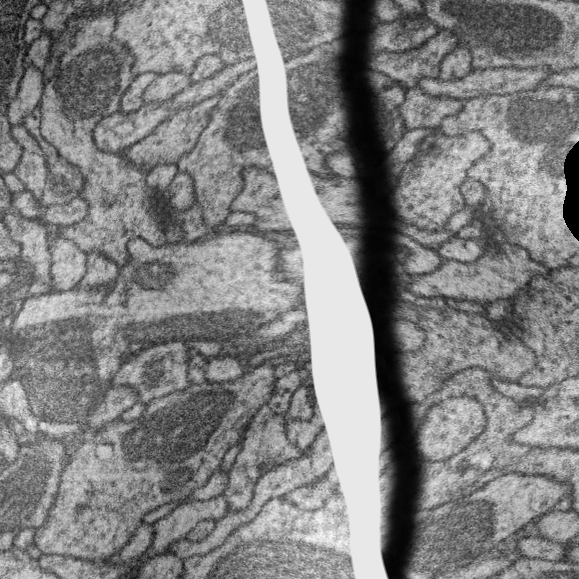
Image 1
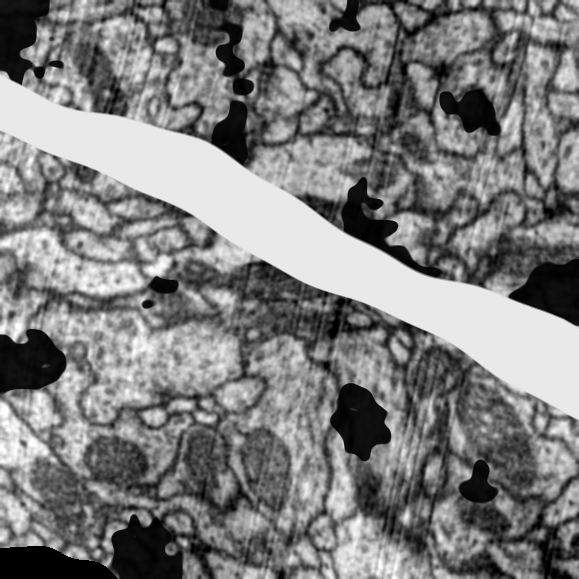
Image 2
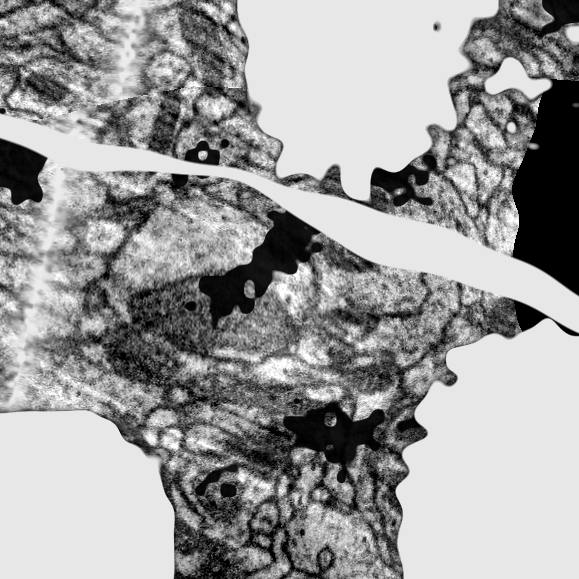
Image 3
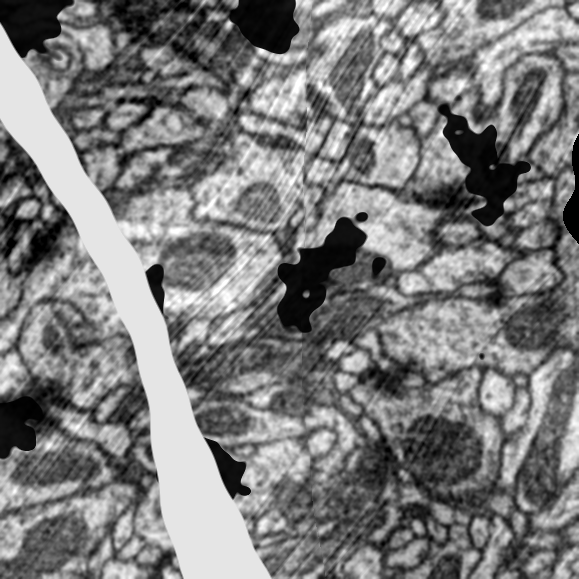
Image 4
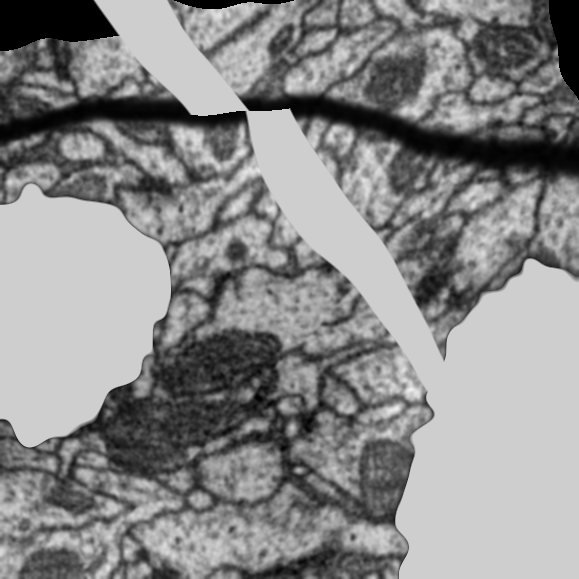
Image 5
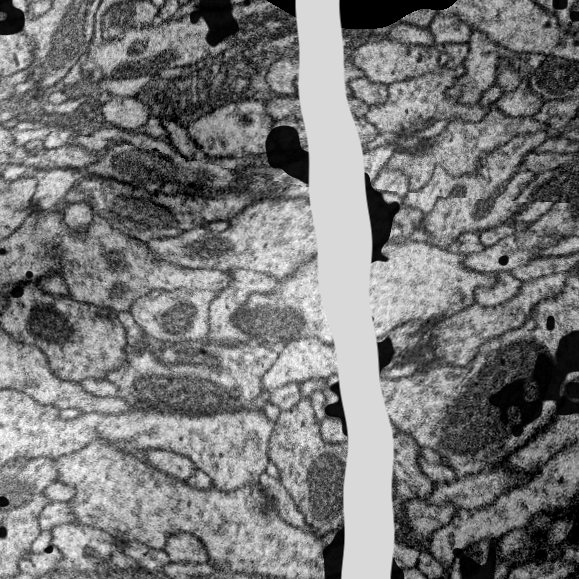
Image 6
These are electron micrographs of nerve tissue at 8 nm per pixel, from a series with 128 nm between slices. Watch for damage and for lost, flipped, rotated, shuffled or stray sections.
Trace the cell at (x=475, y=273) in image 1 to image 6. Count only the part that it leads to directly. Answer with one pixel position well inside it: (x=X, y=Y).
(x=302, y=359)

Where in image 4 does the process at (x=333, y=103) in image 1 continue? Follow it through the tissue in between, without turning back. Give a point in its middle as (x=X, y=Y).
(x=287, y=100)

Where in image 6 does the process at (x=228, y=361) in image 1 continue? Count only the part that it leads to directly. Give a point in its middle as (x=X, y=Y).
(x=101, y=388)

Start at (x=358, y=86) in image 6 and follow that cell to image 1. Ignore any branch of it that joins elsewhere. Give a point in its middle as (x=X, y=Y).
(x=491, y=82)

